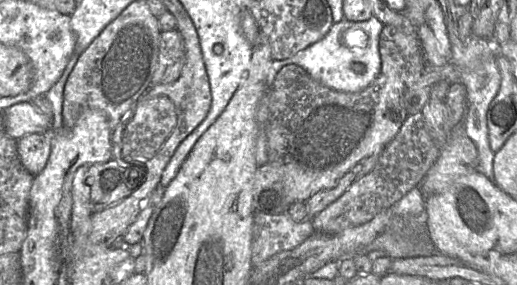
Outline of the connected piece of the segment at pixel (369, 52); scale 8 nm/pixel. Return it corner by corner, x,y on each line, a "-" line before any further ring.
372,16
366,21
343,19
333,23
329,32
316,43
287,59
273,60
268,72
268,88
279,70
288,64
297,64
322,85
341,92
359,92
368,87
379,75
381,55
380,34
384,24

